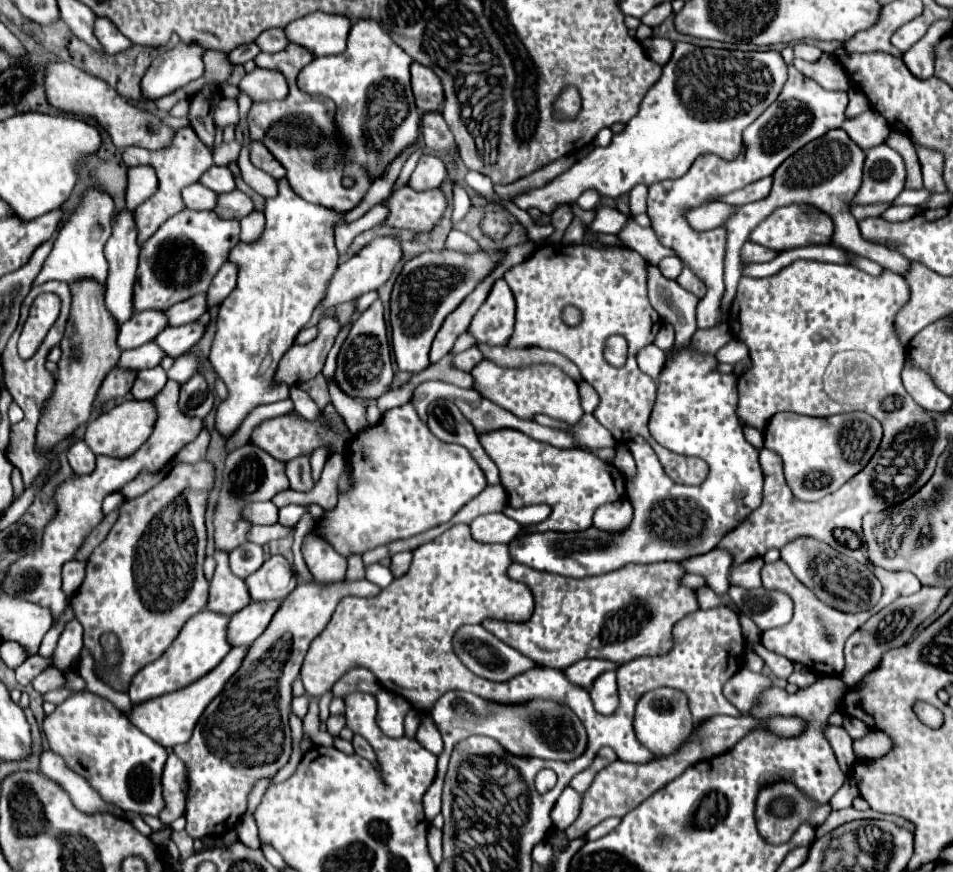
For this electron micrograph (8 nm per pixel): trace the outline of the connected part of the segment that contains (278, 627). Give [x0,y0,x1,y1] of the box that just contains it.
[174,580,380,838]

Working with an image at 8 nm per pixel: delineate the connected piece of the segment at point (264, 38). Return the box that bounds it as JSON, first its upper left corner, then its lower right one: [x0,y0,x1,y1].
[256,28,290,54]

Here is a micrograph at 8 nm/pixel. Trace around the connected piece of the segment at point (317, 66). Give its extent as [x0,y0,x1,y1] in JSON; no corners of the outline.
[298,18,420,176]

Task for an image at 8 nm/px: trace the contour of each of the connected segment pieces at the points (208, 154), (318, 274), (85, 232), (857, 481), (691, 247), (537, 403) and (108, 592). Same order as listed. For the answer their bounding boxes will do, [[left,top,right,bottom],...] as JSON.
[[122,128,214,246],[210,178,344,434],[34,190,114,286],[718,448,876,564],[648,66,848,328],[472,358,584,424],[72,460,214,692]]

